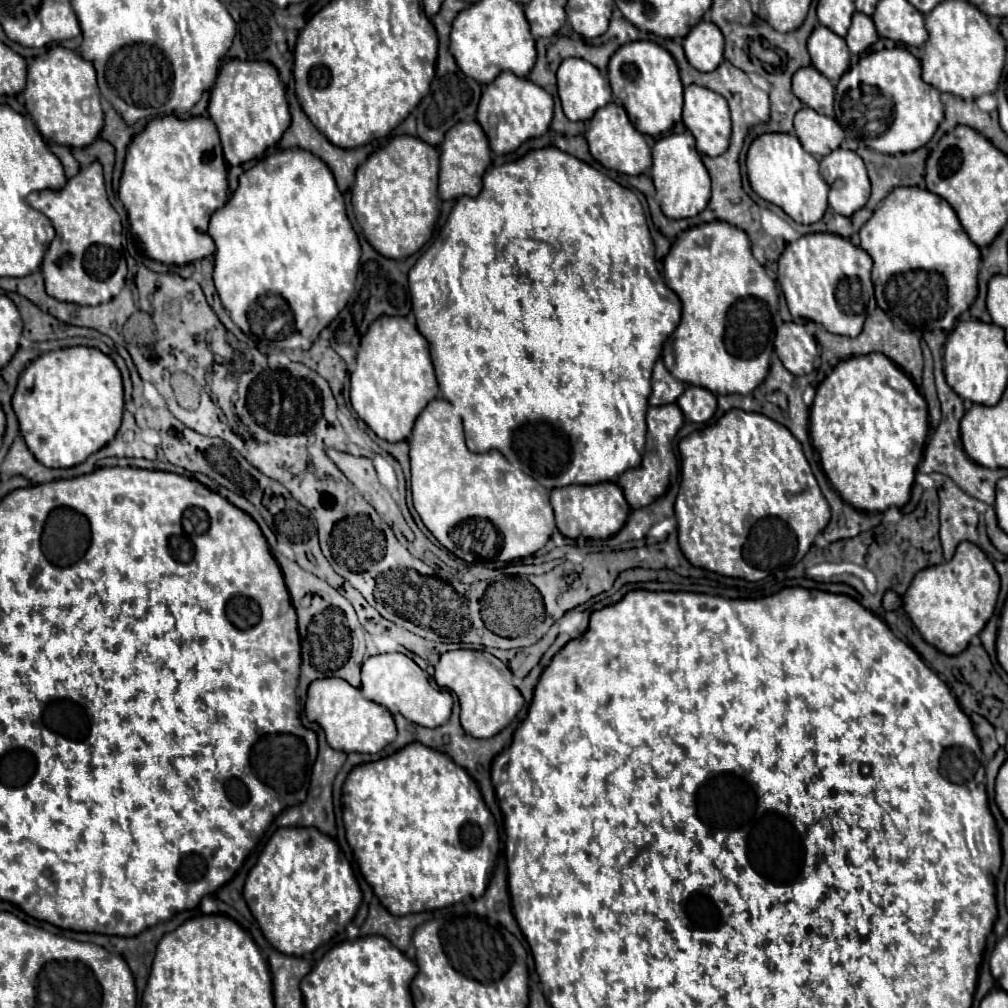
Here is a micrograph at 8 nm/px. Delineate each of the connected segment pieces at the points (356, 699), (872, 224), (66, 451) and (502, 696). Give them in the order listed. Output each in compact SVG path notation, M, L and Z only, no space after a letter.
M338 677L312 681L308 687L306 717L324 729L326 741L332 749L344 753L378 753L396 737L392 713L388 713L382 705L368 701L360 689L348 685L348 681L340 681Z
M896 187L862 225L860 247L874 261L872 283L876 291L876 303L890 315L898 329L902 321L912 331L952 331L958 317L970 309L978 295L980 251L962 229L960 219L948 205L948 201L936 197L928 189Z
M92 347L42 353L22 371L12 407L36 461L52 469L70 469L116 437L124 411L122 377L114 361Z
M458 649L444 653L436 665L434 679L440 687L458 695L460 723L464 725L464 731L476 739L488 739L500 733L524 705L520 691L512 683L510 669L500 659L484 651Z

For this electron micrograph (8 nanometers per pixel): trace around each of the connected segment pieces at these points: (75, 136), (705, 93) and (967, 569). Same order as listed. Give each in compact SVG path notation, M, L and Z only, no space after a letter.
M54 45L30 63L28 81L22 95L26 101L26 111L36 123L40 135L50 143L82 149L88 147L104 127L96 73L88 61L66 47Z
M688 85L684 89L684 111L682 111L684 125L686 125L686 117L688 117L688 131L694 135L696 149L700 155L718 157L728 149L730 137L732 137L732 121L730 121L730 109L724 97L700 85Z
M964 543L958 545L952 561L916 573L904 595L904 609L926 643L934 645L944 655L958 655L992 617L998 591L1000 579L996 577L992 563L976 545Z

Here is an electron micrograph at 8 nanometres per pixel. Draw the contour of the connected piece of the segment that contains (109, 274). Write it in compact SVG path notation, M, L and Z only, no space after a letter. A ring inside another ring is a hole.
M92 163L90 167L80 169L80 173L60 191L30 193L28 203L44 213L56 229L56 237L42 263L46 293L58 301L92 307L118 297L126 281L126 261L120 235L122 225L118 213L108 203L102 165Z

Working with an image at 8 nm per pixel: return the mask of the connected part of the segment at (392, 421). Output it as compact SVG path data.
M380 317L362 337L356 363L350 375L350 401L354 411L380 439L390 443L406 441L416 417L438 397L428 341L406 317Z

